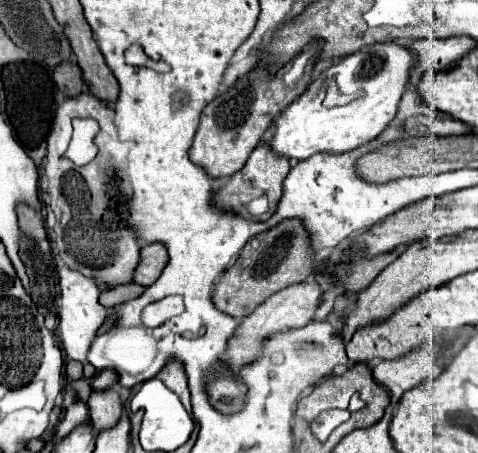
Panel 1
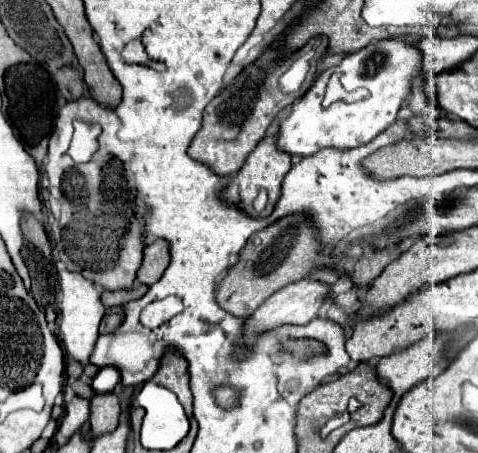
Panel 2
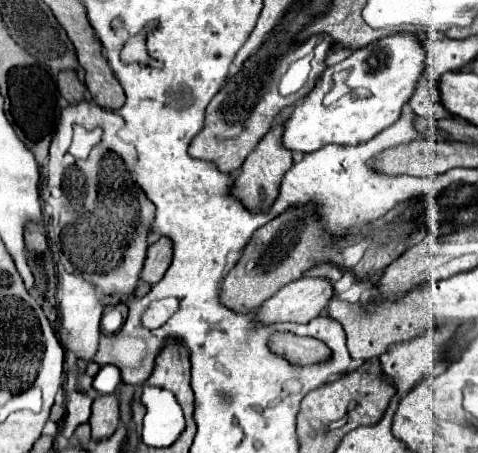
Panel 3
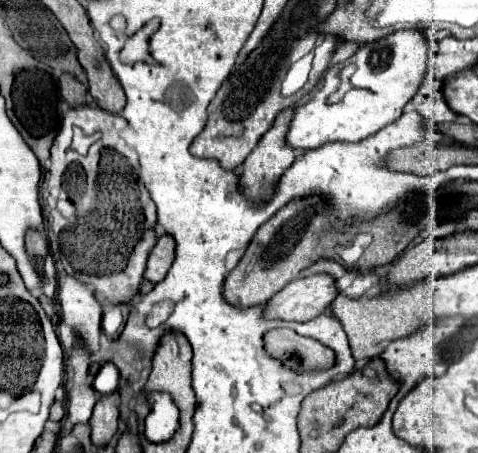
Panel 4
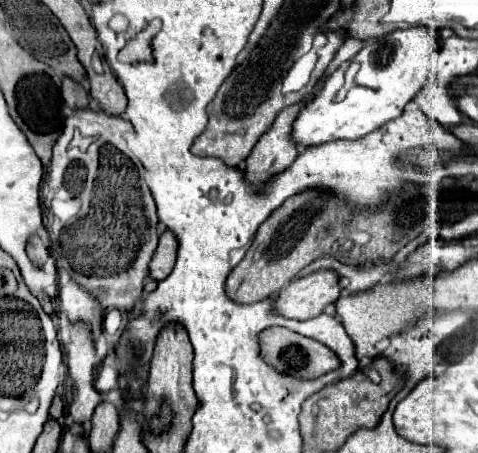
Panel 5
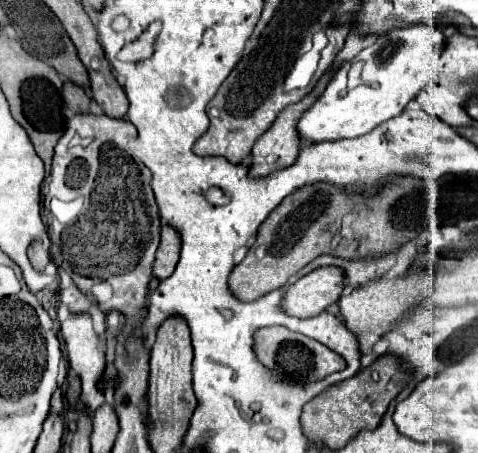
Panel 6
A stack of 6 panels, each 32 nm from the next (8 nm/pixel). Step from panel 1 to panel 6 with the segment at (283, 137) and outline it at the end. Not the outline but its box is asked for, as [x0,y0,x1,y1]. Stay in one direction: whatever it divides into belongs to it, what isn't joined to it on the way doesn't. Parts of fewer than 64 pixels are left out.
[298,24,446,142]

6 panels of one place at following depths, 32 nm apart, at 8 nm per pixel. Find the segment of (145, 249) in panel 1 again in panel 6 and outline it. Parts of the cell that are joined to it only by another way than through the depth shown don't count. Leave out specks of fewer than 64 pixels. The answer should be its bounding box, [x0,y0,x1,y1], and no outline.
[154,224,180,280]

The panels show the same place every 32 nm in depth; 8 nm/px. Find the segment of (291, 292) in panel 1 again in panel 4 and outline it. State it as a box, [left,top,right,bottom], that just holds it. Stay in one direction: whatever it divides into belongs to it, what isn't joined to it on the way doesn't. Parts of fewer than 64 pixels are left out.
[266,274,336,322]

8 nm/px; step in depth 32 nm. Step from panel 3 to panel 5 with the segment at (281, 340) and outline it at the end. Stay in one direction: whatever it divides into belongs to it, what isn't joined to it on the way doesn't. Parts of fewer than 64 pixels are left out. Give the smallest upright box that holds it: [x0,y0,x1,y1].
[258,326,340,378]

